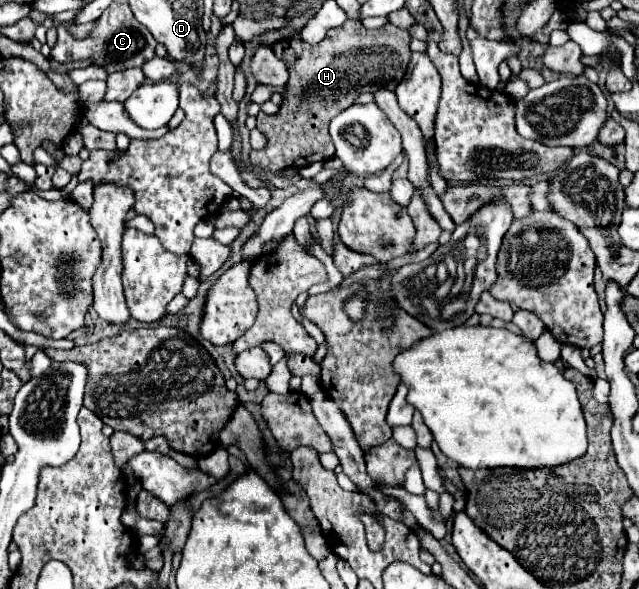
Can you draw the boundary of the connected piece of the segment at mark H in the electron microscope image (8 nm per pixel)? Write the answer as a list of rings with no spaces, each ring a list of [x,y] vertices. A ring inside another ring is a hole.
[[[348,19],[340,27],[328,29],[324,41],[310,45],[300,33],[294,39],[284,39],[272,45],[274,53],[286,63],[290,79],[282,95],[276,115],[258,113],[258,129],[266,135],[266,147],[250,151],[250,167],[270,177],[286,167],[306,167],[314,161],[328,161],[334,157],[334,145],[328,133],[332,117],[356,103],[362,93],[376,93],[376,89],[394,91],[406,73],[410,61],[410,35],[404,29],[386,23],[380,31],[368,31],[360,21]]]

